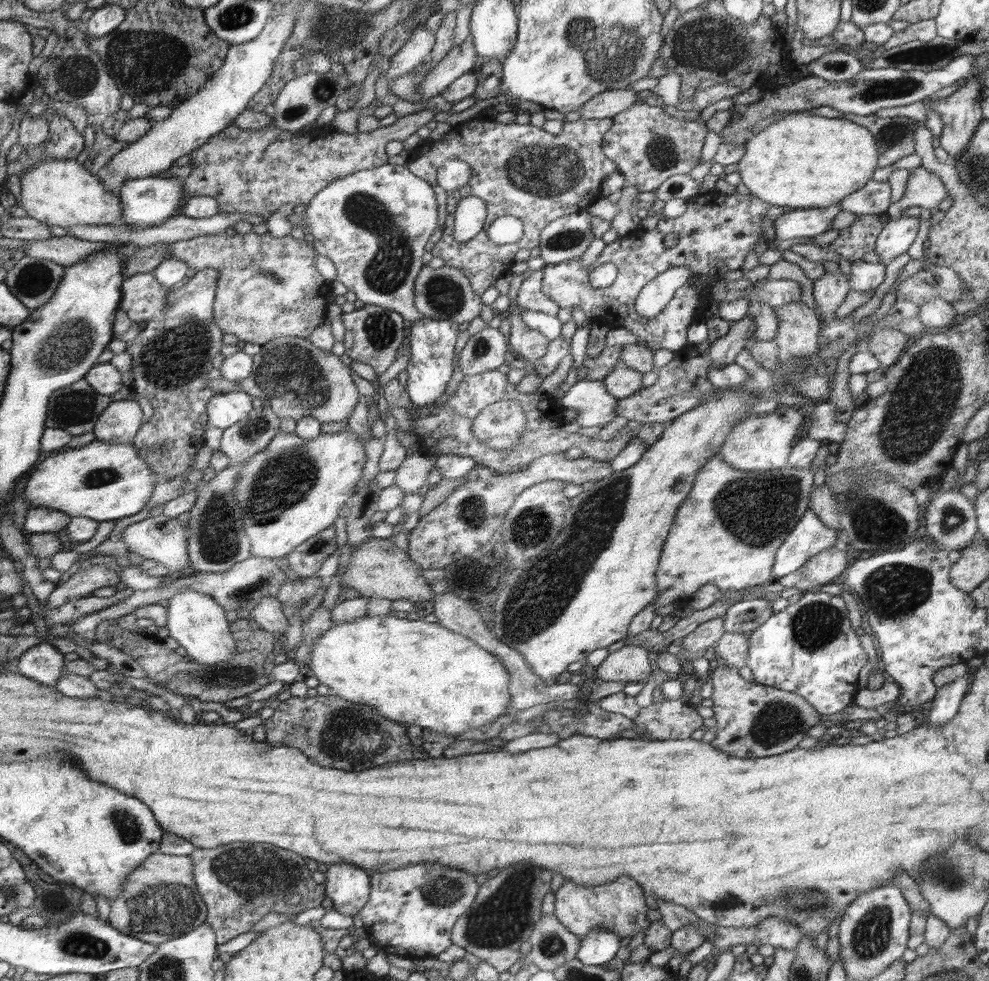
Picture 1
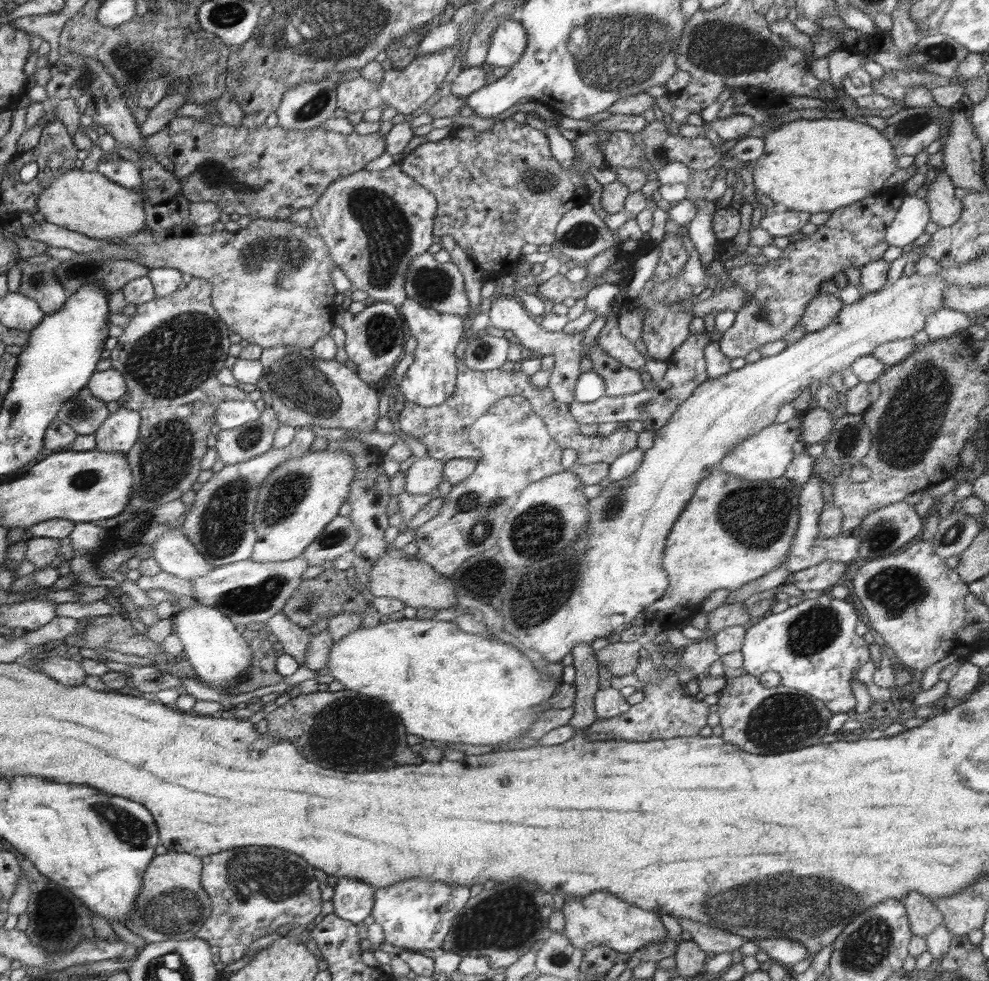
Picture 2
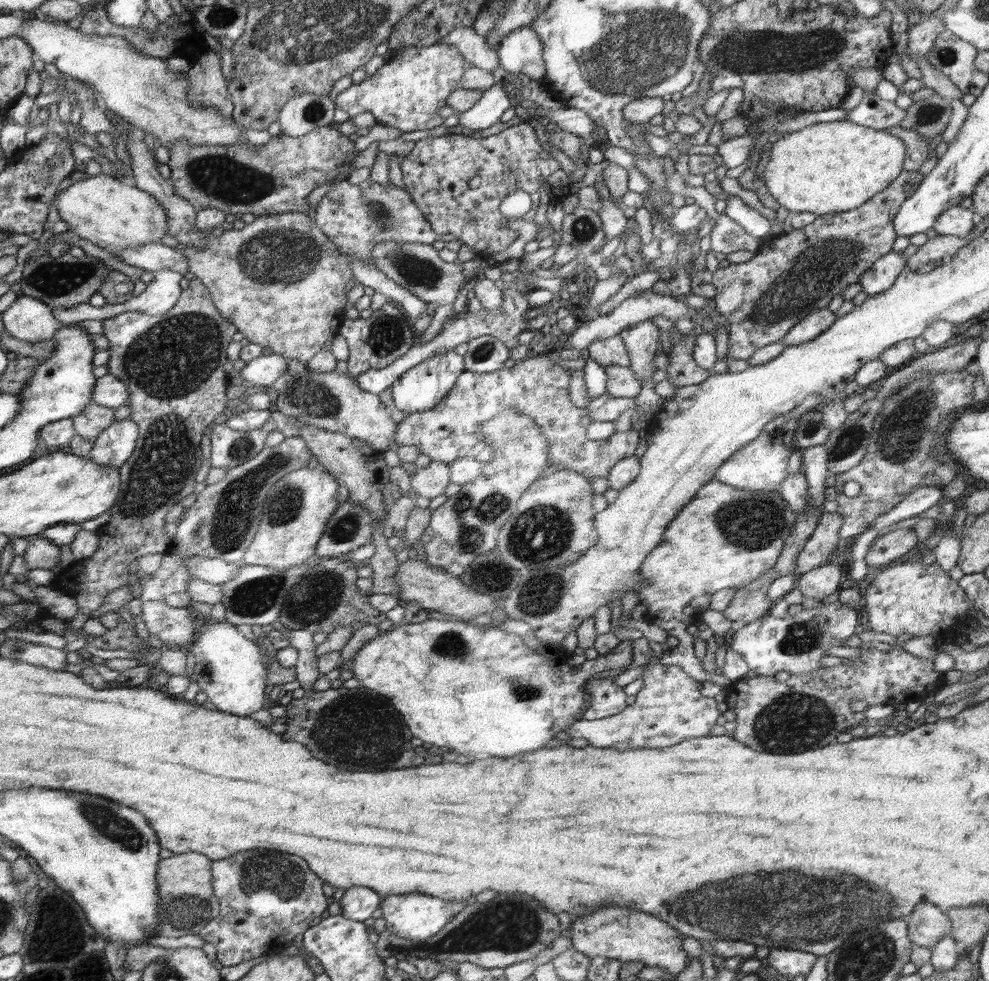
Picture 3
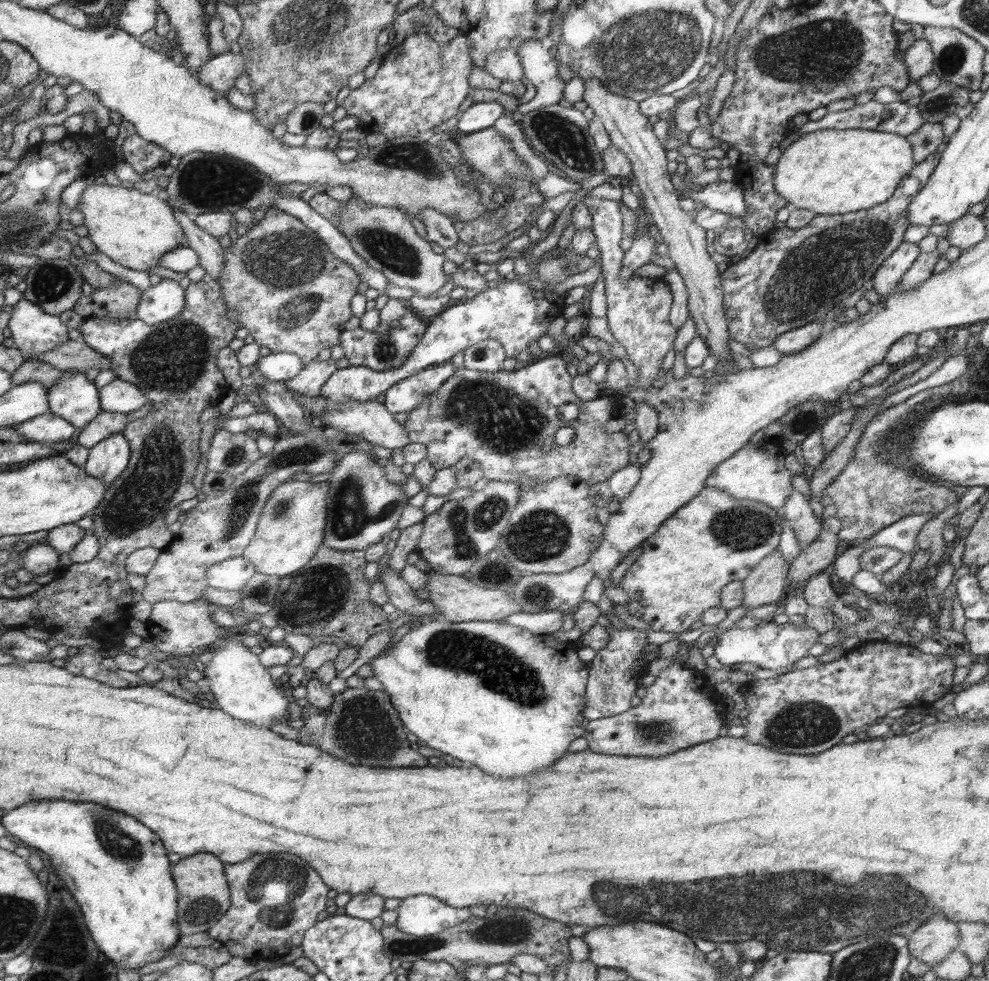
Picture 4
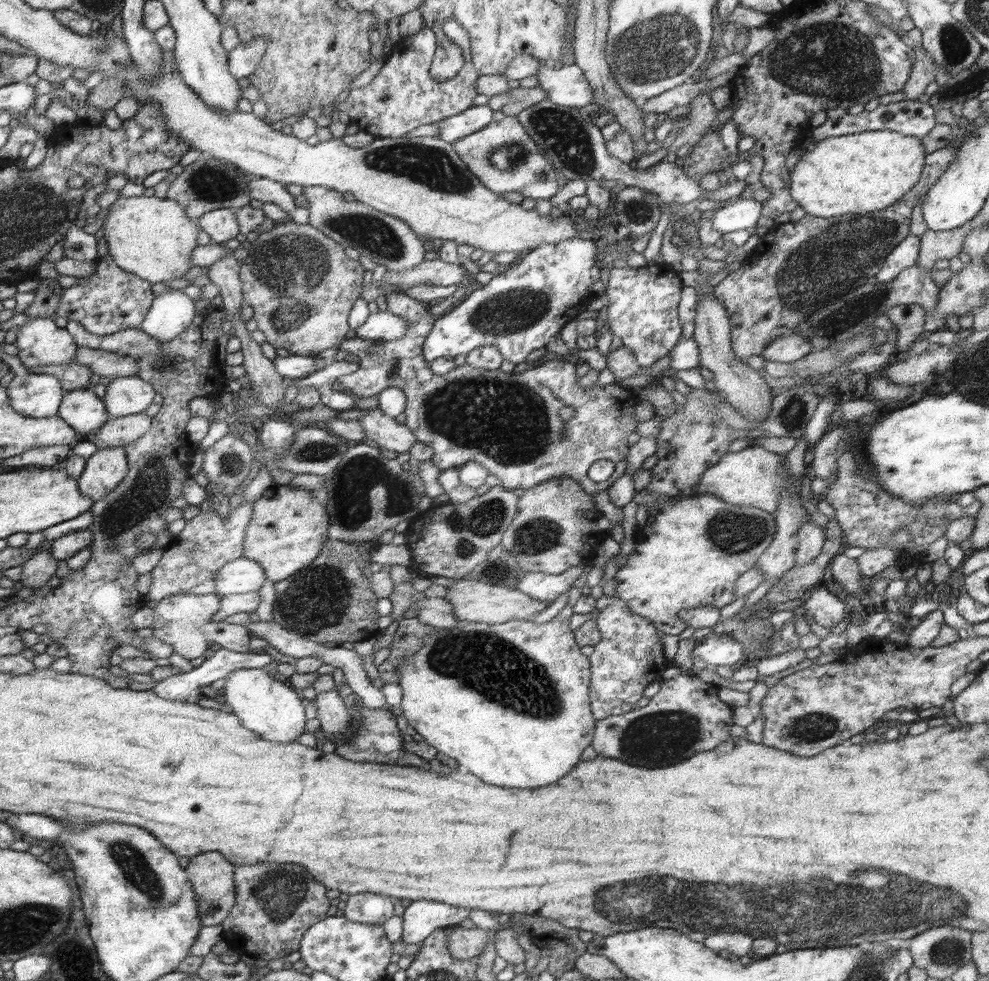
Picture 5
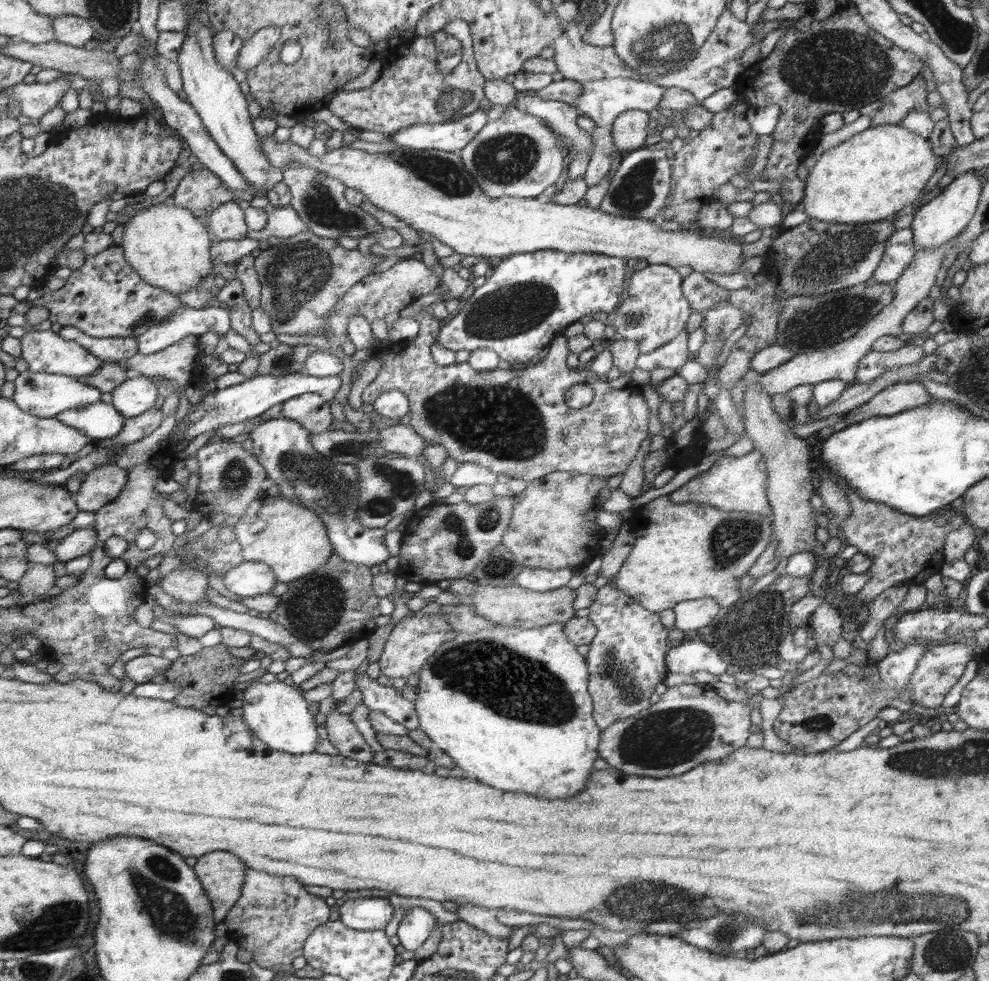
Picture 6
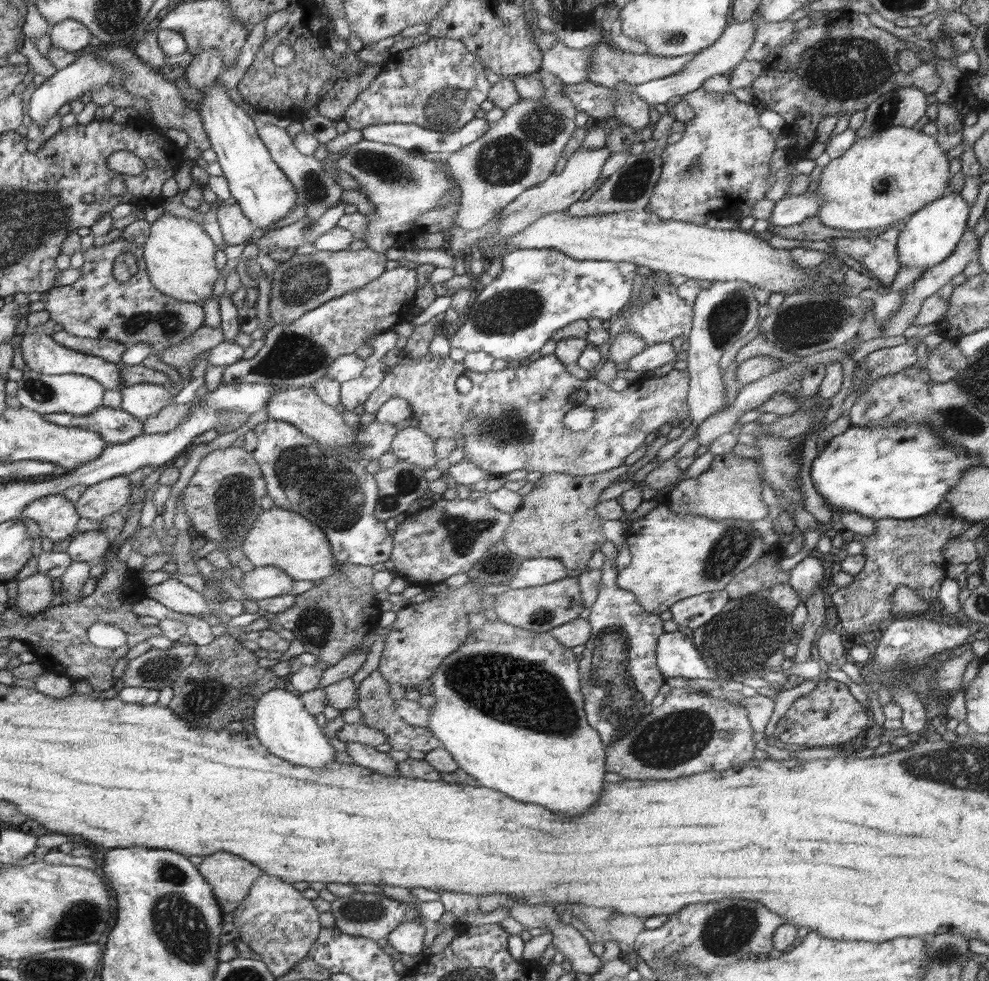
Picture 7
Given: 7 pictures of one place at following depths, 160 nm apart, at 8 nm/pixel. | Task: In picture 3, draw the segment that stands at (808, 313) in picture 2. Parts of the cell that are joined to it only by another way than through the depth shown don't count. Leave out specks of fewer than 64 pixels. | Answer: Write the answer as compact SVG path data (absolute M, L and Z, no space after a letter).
M819 308L806 316L797 325L794 325L783 338L785 346L802 344L822 334L837 319L832 311L826 308Z

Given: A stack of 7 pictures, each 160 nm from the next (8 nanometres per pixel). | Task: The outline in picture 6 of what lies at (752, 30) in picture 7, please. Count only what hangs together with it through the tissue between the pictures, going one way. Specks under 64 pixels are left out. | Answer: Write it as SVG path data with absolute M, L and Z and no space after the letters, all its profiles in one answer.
M603 79L598 81L582 81L578 83L582 86L582 93L578 97L578 101L574 104L574 108L584 117L592 119L597 128L592 132L592 140L594 140L594 154L590 157L586 170L585 179L589 188L598 184L606 175L610 178L617 170L617 163L612 162L610 151L614 148L612 142L613 123L620 114L628 110L644 110L649 113L660 105L666 89L664 86L657 86L649 81L638 81L630 79L626 82L617 82L614 79Z

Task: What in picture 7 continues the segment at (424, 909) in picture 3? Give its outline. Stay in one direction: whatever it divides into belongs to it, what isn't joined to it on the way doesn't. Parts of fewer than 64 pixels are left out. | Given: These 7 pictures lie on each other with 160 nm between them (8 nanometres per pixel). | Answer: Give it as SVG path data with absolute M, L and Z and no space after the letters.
M403 922L389 934L388 941L392 948L402 955L422 957L425 954L422 942L426 929L427 923L425 922Z

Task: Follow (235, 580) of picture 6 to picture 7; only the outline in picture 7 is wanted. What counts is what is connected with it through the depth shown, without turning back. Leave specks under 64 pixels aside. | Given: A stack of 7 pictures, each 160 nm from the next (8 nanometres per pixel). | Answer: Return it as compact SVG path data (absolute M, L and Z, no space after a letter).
M264 566L244 573L239 587L250 600L258 601L286 594L293 595L295 593L293 593L292 584L294 580L284 570Z

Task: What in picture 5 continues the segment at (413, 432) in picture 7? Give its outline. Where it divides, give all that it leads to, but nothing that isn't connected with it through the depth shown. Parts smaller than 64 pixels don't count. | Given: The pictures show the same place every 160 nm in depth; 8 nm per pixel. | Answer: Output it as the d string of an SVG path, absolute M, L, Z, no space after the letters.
M366 410L368 413L359 419L366 436L380 448L394 452L409 452L417 444L418 438L405 424L400 424L382 410Z

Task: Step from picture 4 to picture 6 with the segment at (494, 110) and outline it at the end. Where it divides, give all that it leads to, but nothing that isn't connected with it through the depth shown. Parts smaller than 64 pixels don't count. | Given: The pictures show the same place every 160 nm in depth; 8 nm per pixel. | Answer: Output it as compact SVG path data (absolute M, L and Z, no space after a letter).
M482 111L462 117L458 121L442 124L420 124L410 126L396 134L390 141L409 150L438 150L458 154L481 133L489 117Z

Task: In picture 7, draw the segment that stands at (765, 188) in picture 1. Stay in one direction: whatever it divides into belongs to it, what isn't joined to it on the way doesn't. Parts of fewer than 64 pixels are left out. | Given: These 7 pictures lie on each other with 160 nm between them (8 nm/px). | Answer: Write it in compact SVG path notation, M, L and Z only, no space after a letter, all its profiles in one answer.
M892 126L874 133L872 137L857 138L846 154L832 158L824 167L817 189L821 196L821 207L816 217L820 223L832 229L859 231L890 228L898 221L906 221L931 202L949 195L948 183L953 176L950 162L947 152L940 148L934 137L914 128Z

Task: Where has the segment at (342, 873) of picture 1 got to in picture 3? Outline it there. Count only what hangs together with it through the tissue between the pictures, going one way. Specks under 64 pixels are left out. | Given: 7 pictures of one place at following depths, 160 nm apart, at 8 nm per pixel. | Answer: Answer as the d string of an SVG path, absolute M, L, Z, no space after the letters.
M353 886L345 890L344 896L339 901L341 915L362 923L374 914L381 901L382 896L374 890L368 890L364 886Z

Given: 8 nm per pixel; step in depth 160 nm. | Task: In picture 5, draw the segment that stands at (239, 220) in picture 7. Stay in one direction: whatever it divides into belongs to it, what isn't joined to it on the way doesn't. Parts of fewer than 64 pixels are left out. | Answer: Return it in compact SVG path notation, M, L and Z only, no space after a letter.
M217 208L206 212L196 220L196 224L216 243L236 239L238 234L241 234L235 211L229 208Z

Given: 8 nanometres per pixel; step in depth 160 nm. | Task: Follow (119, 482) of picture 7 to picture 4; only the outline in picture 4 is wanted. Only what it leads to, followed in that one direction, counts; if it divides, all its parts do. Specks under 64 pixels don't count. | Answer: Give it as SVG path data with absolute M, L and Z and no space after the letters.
M115 434L89 449L83 469L86 474L101 480L109 487L129 468L131 456L132 447L129 439L123 434Z

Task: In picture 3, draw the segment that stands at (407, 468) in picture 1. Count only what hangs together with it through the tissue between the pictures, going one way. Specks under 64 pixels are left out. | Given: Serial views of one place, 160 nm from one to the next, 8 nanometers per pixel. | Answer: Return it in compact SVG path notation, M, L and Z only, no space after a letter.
M430 461L428 466L418 468L411 478L411 491L424 498L436 498L445 494L446 486L450 484L449 465Z

